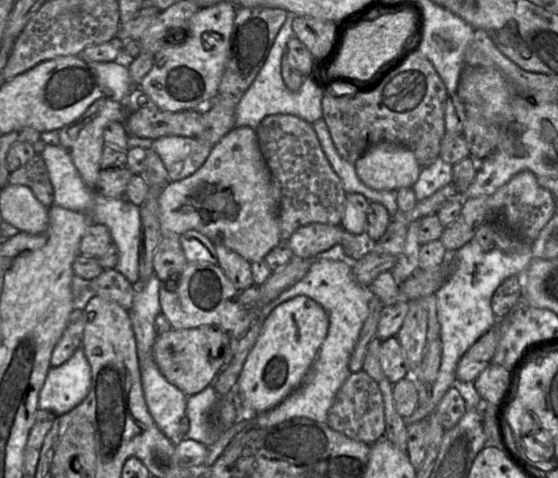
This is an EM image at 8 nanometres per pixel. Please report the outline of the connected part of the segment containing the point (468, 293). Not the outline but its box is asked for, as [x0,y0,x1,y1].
[403,238,533,426]

